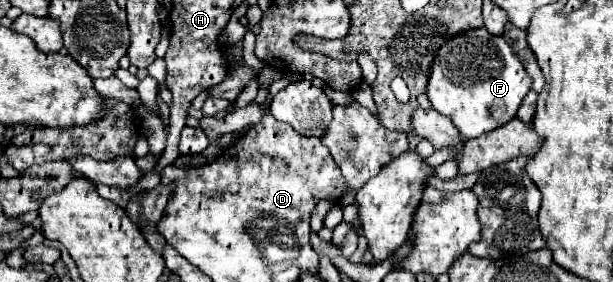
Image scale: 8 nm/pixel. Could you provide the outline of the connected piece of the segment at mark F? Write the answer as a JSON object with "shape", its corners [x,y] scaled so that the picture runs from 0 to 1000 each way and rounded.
{"shape":[[[778,99],[736,135],[716,177],[700,277],[697,348],[716,404],[726,404],[749,454],[759,496],[768,496],[840,418],[863,319],[866,277],[821,128],[798,128],[791,99]]]}

